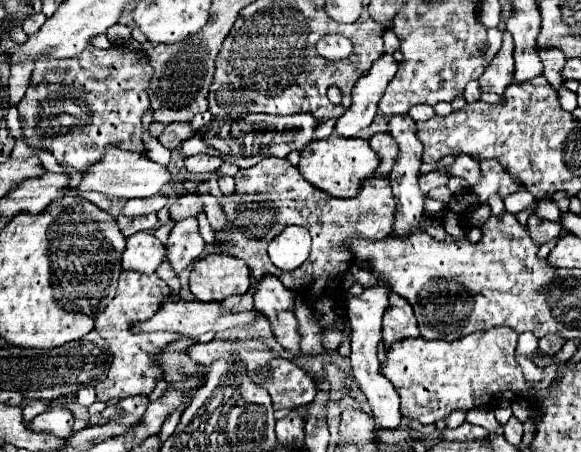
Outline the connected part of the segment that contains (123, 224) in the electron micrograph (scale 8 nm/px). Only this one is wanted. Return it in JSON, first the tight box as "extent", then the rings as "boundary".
{"extent":[116,213,158,237],"boundary":[[[150,213],[150,215],[142,215],[142,217],[126,217],[126,215],[120,215],[116,221],[118,221],[118,227],[120,227],[122,235],[124,237],[130,237],[130,235],[134,235],[138,231],[152,229],[158,219],[156,219],[154,213]]]}

